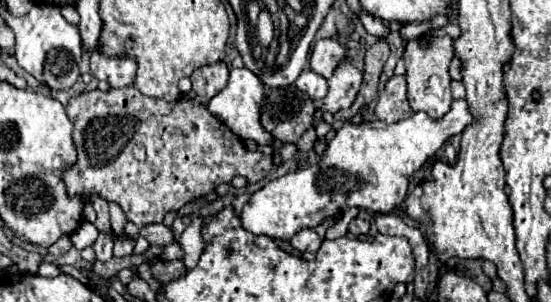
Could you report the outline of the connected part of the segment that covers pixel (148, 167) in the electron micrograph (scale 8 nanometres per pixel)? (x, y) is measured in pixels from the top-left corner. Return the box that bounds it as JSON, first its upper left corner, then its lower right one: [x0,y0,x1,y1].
[64,63,272,227]

